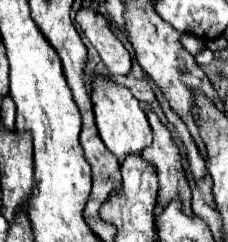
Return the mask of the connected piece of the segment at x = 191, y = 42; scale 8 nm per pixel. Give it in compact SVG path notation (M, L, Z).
M184 34L184 36L182 36L182 46L192 55L196 55L206 48L206 44L204 44L200 38L190 36L190 34Z

